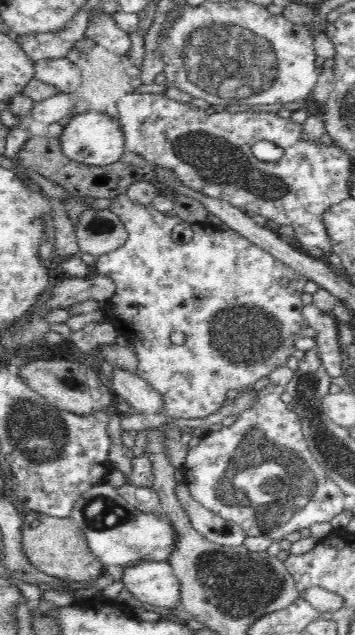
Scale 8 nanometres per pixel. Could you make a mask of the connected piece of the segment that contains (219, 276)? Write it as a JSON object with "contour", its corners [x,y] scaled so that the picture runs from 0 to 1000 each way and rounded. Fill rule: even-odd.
{"contour":[[[358,306],[332,307],[315,317],[307,332],[349,351],[355,362],[361,362],[361,376],[355,376],[355,383],[344,389],[276,403],[259,417],[268,430],[315,438],[327,447],[327,463],[287,477],[293,502],[318,510],[332,528],[349,529],[380,548],[383,562],[389,564],[389,578],[380,587],[454,619],[459,631],[456,650],[468,657],[485,657],[485,660],[507,660],[507,657],[513,660],[575,660],[575,657],[608,650],[620,641],[634,638],[642,616],[665,613],[665,616],[687,619],[696,609],[713,609],[727,597],[755,592],[777,578],[806,576],[811,562],[828,561],[834,551],[828,537],[839,534],[837,521],[856,513],[868,513],[854,498],[856,477],[845,469],[856,461],[856,449],[870,441],[865,436],[811,420],[794,409],[777,408],[752,395],[732,392],[732,389],[654,359],[608,357],[589,350],[546,350],[538,353],[544,362],[538,380],[507,384],[485,378],[490,357],[513,350],[501,342],[473,342],[462,334],[442,332],[428,323],[400,324],[375,320]],[[490,521],[518,524],[524,532],[518,543],[490,543],[479,535],[479,528]]]}

